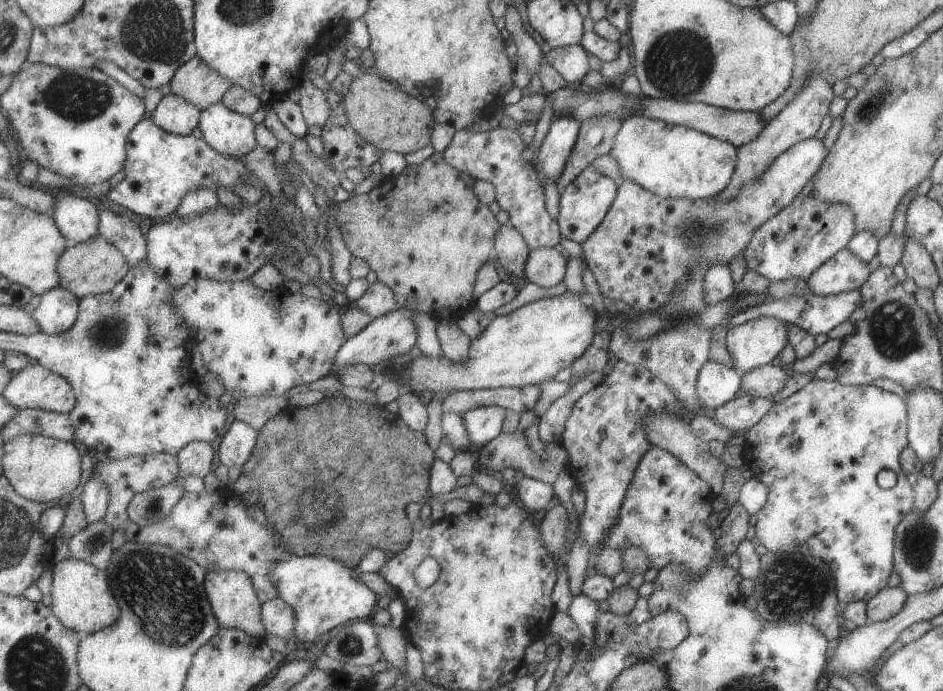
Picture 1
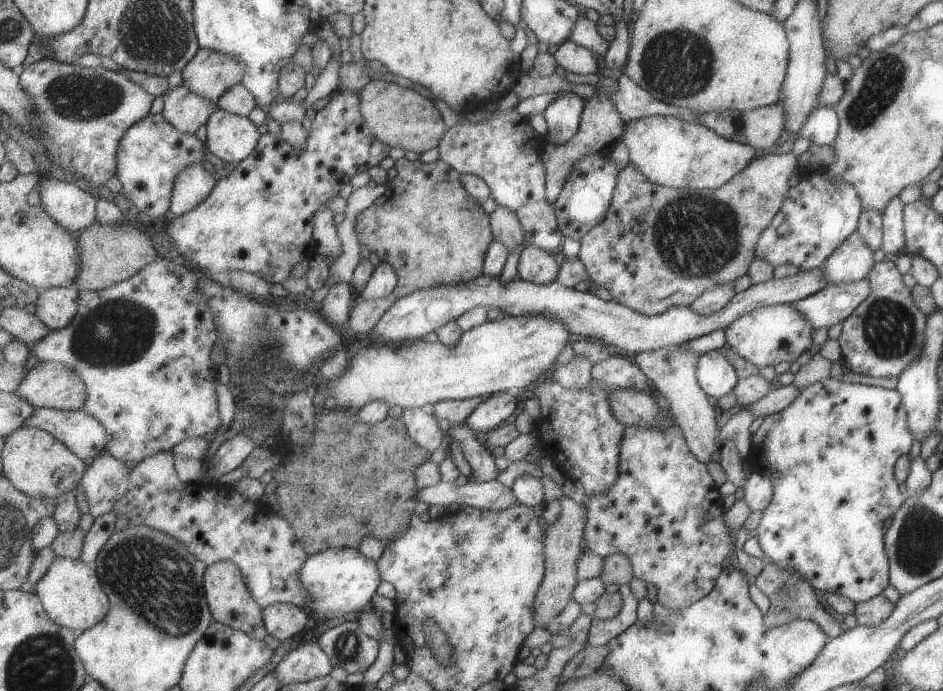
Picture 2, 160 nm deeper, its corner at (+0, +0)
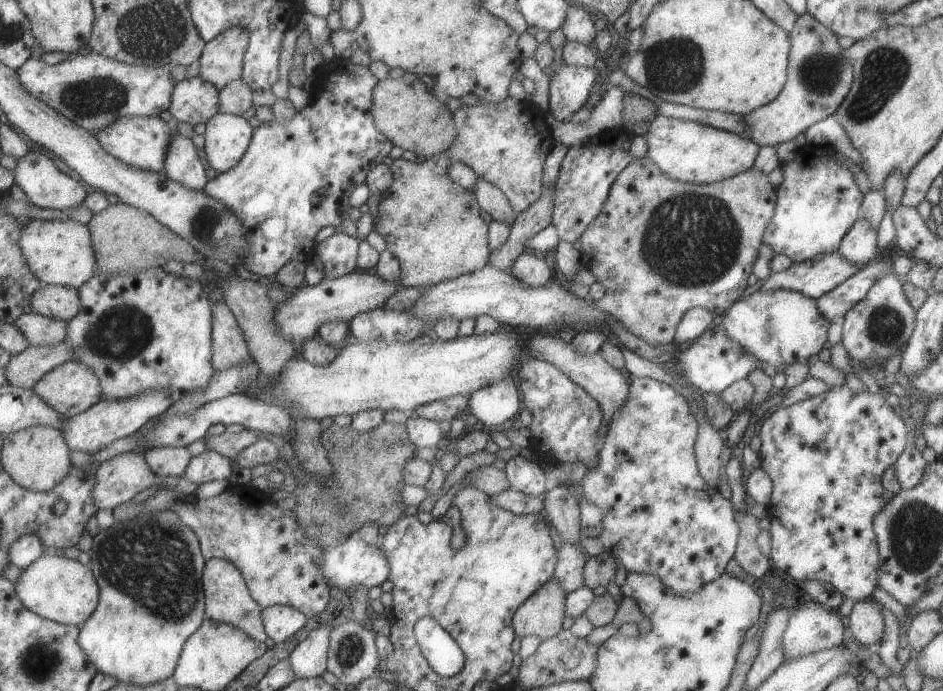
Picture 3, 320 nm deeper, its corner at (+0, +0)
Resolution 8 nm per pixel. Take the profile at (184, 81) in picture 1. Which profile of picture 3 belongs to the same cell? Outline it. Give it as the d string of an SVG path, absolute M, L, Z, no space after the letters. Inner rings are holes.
M229 28L206 44L199 60L200 76L223 90L227 84L244 76L247 46L250 44L247 28Z

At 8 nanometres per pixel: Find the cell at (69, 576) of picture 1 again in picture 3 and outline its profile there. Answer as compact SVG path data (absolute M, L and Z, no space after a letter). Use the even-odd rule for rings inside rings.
M48 552L20 574L16 586L23 604L42 618L80 628L92 618L101 601L98 578L91 569L79 560L64 555L54 556Z

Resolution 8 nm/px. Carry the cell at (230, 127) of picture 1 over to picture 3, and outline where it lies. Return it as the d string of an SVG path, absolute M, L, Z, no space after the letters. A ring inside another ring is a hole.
M220 113L206 124L192 126L195 134L205 137L208 165L217 174L224 174L238 166L246 156L255 136L256 123L240 115Z

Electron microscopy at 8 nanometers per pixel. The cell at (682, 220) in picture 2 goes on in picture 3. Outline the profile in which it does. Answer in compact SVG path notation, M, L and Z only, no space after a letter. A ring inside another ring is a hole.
M647 157L632 159L619 172L618 179L614 181L614 185L610 188L610 196L606 203L603 204L598 218L586 228L583 236L579 239L582 266L591 272L593 277L595 277L595 282L603 286L606 292L603 298L592 300L591 304L595 308L603 310L603 312L609 312L609 315L618 321L624 330L627 330L633 336L637 336L637 338L641 338L643 342L647 342L651 346L658 346L659 344L665 346L665 344L674 343L677 324L686 311L701 306L705 310L713 312L714 315L720 315L725 313L736 302L735 300L741 296L741 293L747 287L747 278L752 274L751 265L755 263L757 258L765 226L771 220L771 216L773 216L776 198L776 188L771 186L767 175L753 167L732 178L713 184L689 184L663 176L659 168Z

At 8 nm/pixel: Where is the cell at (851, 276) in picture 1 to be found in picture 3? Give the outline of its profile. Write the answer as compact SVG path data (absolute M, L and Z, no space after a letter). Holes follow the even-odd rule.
M857 218L847 234L843 236L839 247L838 254L841 254L845 260L857 266L867 266L868 264L878 261L879 251L876 246L876 230L869 226L863 218Z

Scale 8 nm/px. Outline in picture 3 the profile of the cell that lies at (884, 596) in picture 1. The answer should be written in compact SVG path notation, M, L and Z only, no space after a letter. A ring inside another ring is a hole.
M874 599L858 601L853 604L851 613L844 619L848 635L865 646L878 647L885 630L881 605Z

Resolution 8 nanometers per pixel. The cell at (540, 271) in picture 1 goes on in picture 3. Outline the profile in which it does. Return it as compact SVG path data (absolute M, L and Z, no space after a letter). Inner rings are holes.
M526 251L517 258L511 269L511 273L515 278L519 278L519 280L525 282L525 284L529 284L529 286L546 286L551 280L557 278L553 268L548 265L540 254Z

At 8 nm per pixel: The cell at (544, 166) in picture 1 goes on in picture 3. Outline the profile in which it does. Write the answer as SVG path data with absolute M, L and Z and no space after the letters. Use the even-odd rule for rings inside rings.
M554 64L554 66L555 72L550 82L549 112L553 114L557 122L569 121L590 98L589 90L593 88L593 82L597 79L597 70L595 67L583 68L583 66L569 66L567 64Z

